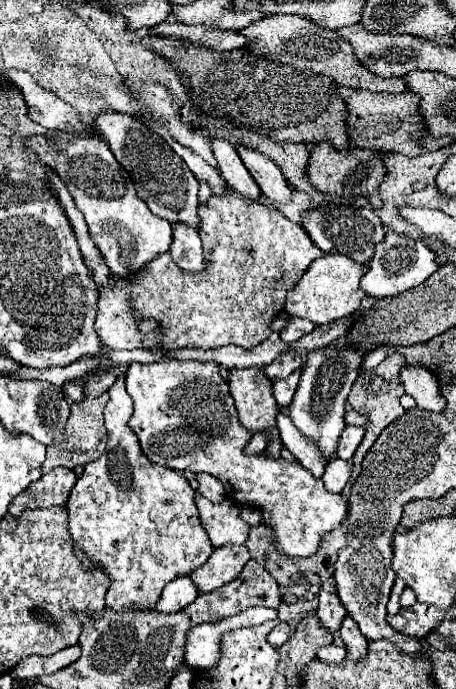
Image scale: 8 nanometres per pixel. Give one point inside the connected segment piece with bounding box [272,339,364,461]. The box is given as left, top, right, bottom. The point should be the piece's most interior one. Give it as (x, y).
(318, 407)

